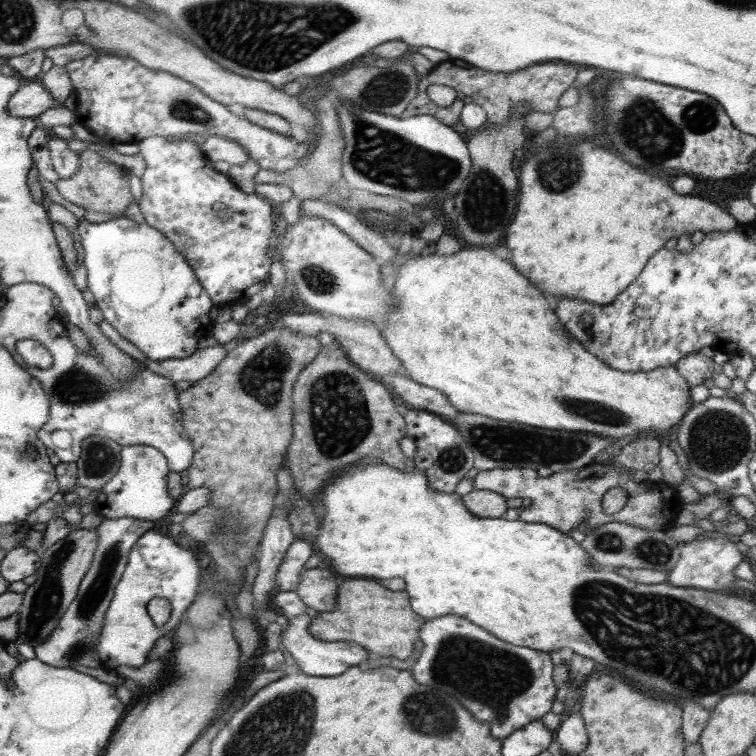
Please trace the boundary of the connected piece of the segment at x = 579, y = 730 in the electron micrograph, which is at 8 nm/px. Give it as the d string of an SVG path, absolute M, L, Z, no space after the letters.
M568 710L554 733L554 739L560 744L561 750L568 753L582 752L589 743L589 736L581 716L575 710Z

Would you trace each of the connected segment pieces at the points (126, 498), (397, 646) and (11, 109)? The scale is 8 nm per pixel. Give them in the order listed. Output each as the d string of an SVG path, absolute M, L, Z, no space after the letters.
M136 444L123 446L118 472L99 489L96 512L105 518L130 517L150 521L160 520L174 512L176 501L168 494L166 458L157 448Z
M343 578L340 584L337 607L312 617L310 634L323 641L366 644L362 648L366 648L366 652L370 652L373 657L394 656L398 660L410 658L414 642L419 638L419 628L422 628L425 619L410 608L406 591L393 591L374 579L366 578Z
M37 79L21 86L8 101L7 111L17 117L37 118L43 112L58 107L59 102Z

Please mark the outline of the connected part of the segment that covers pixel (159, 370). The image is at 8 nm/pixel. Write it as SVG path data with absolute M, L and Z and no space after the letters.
M224 345L197 348L190 356L181 359L148 360L144 358L141 364L152 372L170 379L173 383L182 380L197 381L208 376L225 359L227 350Z

